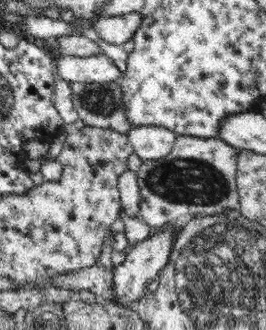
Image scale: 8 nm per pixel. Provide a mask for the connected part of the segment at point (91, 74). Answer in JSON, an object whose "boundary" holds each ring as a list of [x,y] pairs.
{"boundary":[[[98,54],[92,57],[74,57],[55,55],[57,75],[68,83],[93,83],[103,85],[108,81],[119,81],[118,67],[106,56]]]}

